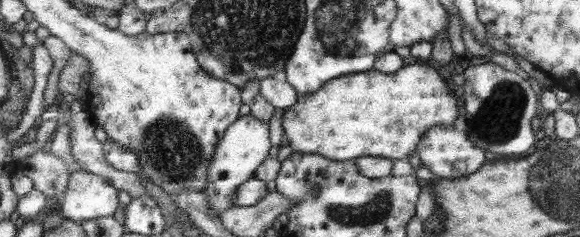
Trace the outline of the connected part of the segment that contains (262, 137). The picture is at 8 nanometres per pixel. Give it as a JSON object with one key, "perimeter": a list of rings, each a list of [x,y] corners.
{"perimeter":[[[250,113],[237,118],[224,133],[224,137],[216,146],[214,159],[208,169],[206,187],[201,191],[208,195],[208,204],[218,213],[230,205],[230,197],[236,187],[249,177],[254,177],[254,172],[267,157],[267,150],[271,147],[269,142],[268,122],[253,117]]]}

